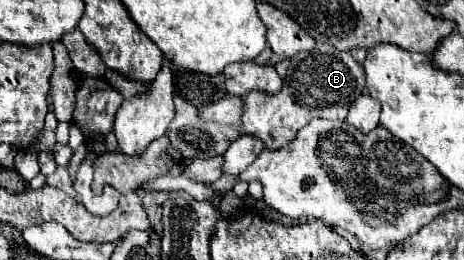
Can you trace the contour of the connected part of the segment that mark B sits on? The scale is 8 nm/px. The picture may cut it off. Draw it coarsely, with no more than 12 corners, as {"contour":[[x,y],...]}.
{"contour":[[328,44],[290,58],[278,94],[242,98],[242,128],[284,148],[312,118],[344,120],[364,68]]}

